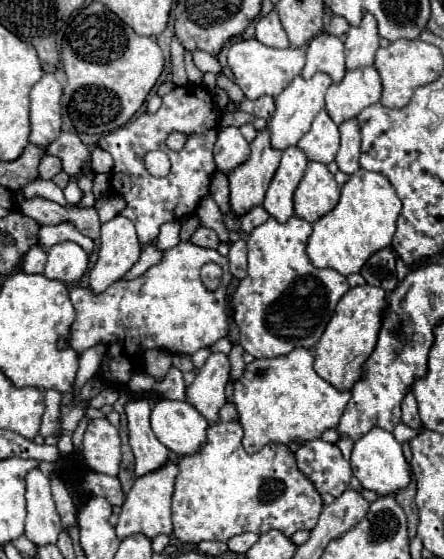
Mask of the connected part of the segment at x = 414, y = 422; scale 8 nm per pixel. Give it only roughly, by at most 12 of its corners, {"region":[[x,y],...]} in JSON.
{"region":[[408,392],[402,400],[402,422],[420,428],[416,398]]}

